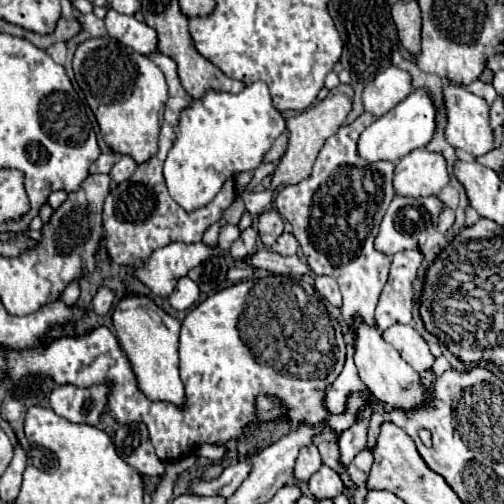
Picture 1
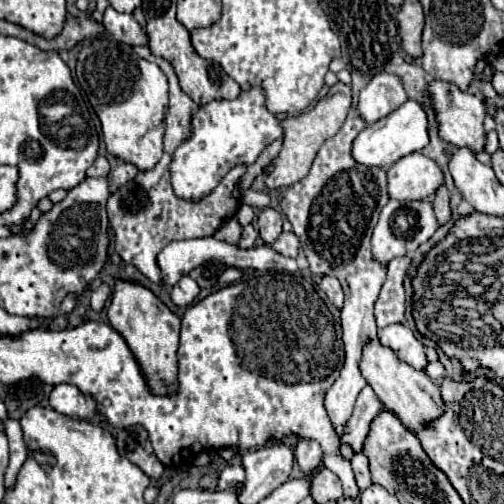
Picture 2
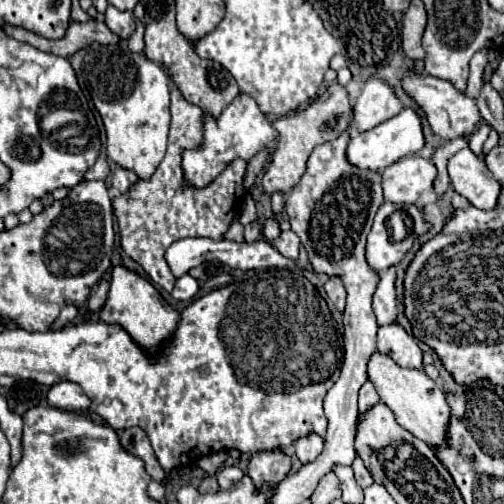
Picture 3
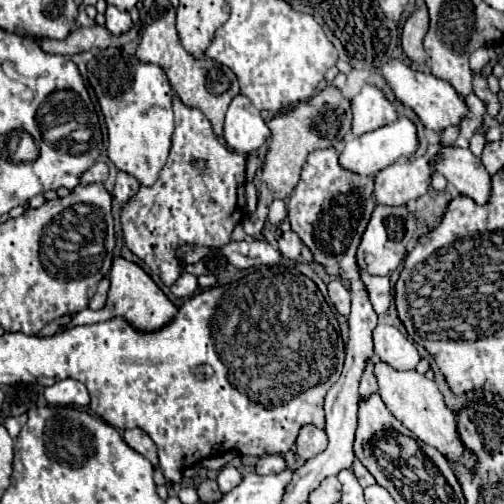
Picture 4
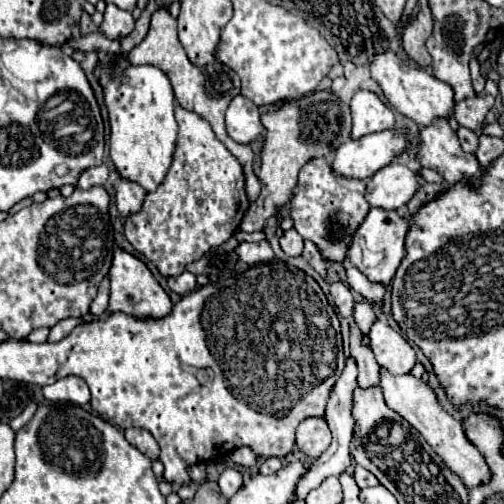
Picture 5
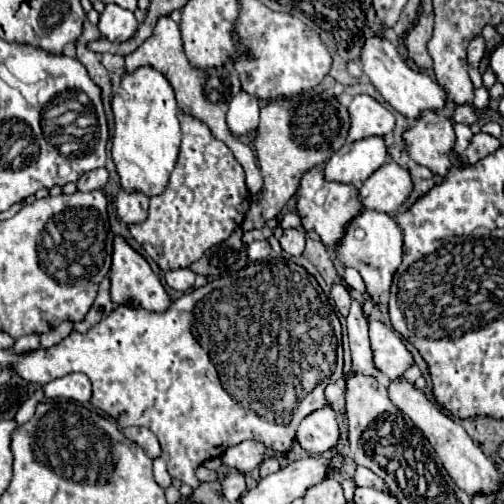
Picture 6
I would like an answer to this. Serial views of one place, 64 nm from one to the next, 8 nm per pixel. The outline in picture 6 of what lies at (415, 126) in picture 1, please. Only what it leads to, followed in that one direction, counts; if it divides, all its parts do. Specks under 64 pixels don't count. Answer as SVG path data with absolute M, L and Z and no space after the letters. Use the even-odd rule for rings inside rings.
M380 136L348 142L328 158L324 166L324 178L332 182L360 186L386 162L386 158L386 144Z

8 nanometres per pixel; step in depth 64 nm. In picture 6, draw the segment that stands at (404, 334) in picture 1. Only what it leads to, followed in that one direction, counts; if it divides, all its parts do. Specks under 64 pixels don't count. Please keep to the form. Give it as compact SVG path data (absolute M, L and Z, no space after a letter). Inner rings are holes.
M378 320L370 322L370 348L376 368L388 380L400 378L402 372L414 364L412 354L406 350L404 342L384 322Z

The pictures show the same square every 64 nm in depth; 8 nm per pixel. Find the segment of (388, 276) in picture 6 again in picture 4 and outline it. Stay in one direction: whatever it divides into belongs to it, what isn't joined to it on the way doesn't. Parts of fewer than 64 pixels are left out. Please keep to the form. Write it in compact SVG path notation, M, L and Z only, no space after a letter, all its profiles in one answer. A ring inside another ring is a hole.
M376 206L368 222L368 228L360 240L360 248L356 250L356 260L360 268L366 268L366 272L372 276L390 276L406 258L408 248L412 248L416 238L414 230L416 220L412 212L408 212L404 206Z

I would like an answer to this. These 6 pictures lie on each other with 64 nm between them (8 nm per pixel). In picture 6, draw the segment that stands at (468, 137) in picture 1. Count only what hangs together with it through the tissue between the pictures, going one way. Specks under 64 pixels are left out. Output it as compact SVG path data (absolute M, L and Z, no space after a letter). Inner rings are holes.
M370 36L364 42L362 54L360 54L360 64L364 68L364 74L374 84L374 88L382 94L382 98L396 112L408 116L410 120L416 120L422 110L440 110L446 106L446 92L430 76L408 68L406 62L400 58L396 46L384 36Z

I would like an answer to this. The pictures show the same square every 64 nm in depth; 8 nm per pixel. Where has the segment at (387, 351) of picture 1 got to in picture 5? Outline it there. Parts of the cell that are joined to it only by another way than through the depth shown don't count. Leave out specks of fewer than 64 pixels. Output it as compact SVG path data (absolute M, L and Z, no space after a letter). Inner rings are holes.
M382 370L382 382L380 388L384 390L384 400L386 404L398 412L402 418L406 418L424 438L426 442L434 448L434 452L444 460L448 470L464 482L466 488L474 488L480 484L486 484L490 480L490 468L484 460L484 456L478 452L478 448L466 438L466 432L462 428L460 420L454 420L448 412L442 410L442 406L436 400L434 390L422 382L420 378L414 378L412 374L402 374L402 376L392 376L390 372Z

